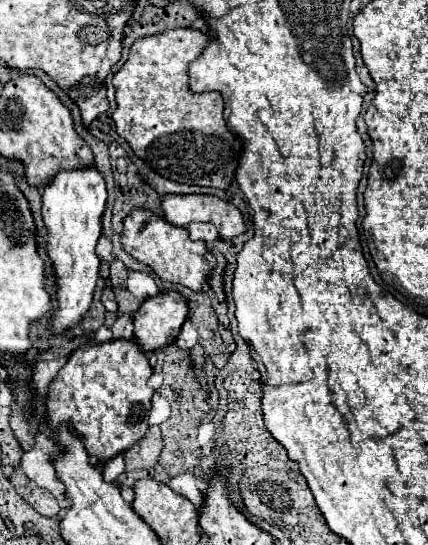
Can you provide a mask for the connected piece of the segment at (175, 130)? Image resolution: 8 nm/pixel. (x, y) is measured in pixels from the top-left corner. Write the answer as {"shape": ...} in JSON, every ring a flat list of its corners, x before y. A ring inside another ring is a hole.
{"shape":[[172,28,160,34,138,38,130,48,128,60,114,74,112,80,118,102,112,118,116,122,116,132,132,146,134,154,160,176,184,184,226,190,236,178,236,168,242,156,244,142,238,134,230,132,224,122,224,100,220,92,192,92,188,88,188,66,202,54,210,40,212,38,208,32,200,32,194,28]]}

